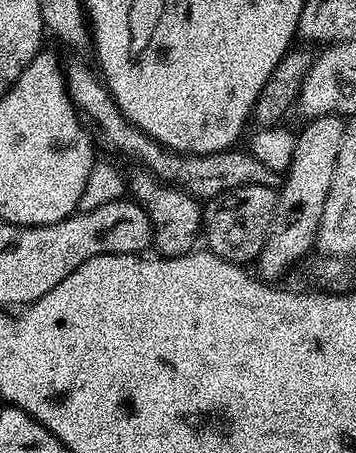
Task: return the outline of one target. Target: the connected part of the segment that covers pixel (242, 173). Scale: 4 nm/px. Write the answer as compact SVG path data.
M68 62L65 67L65 78L71 103L81 116L94 146L100 152L112 151L115 155L132 155L137 162L144 163L147 166L144 168L156 179L170 183L173 187L182 187L200 201L215 199L221 193L245 185L265 185L273 188L280 186L280 172L269 169L261 161L257 161L257 157L247 149L214 151L208 155L180 155L178 151L162 147L155 139L150 139L138 131L120 113L119 106L111 99L111 94L108 93L102 78L92 68L91 71L83 63Z

